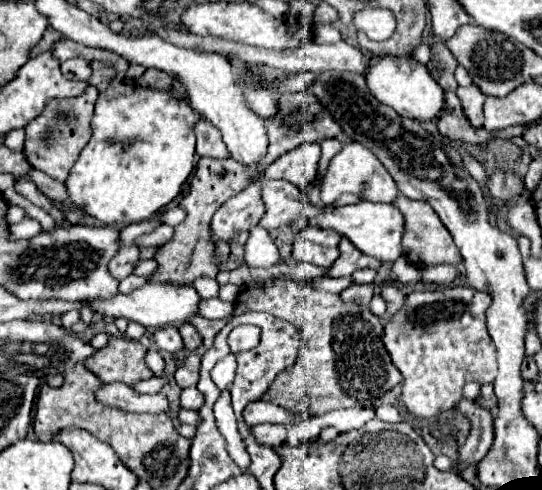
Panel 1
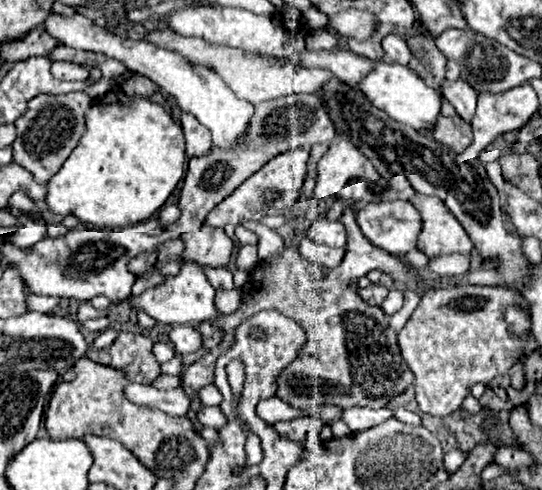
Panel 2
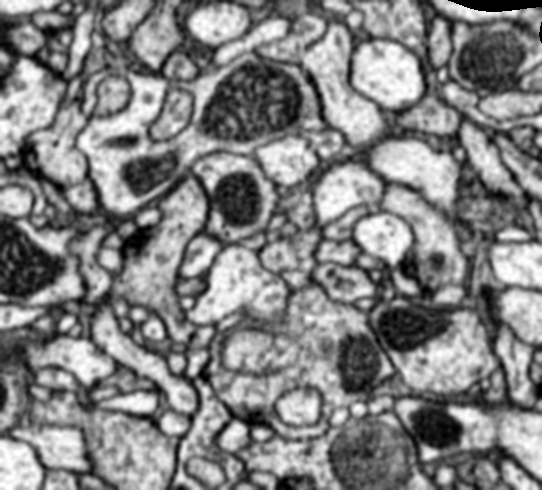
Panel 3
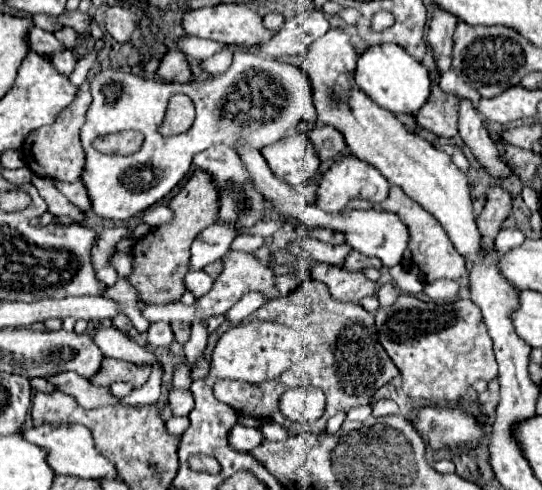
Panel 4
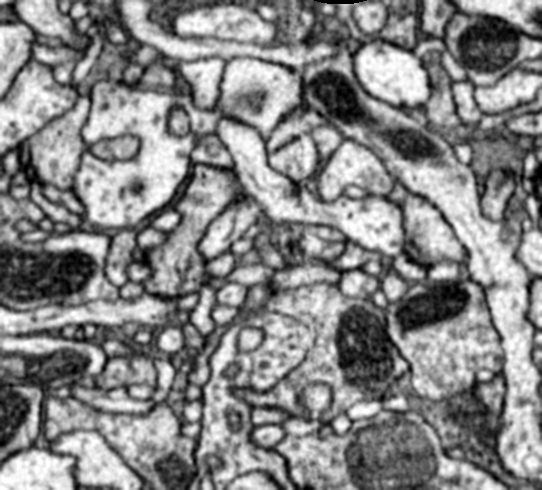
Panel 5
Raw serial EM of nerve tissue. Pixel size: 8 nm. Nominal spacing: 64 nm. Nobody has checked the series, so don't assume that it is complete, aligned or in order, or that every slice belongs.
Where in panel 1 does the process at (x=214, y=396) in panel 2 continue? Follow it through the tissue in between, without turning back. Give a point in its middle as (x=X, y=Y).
(x=190, y=398)

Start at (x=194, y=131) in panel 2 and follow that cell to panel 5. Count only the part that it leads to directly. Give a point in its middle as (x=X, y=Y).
(x=211, y=152)

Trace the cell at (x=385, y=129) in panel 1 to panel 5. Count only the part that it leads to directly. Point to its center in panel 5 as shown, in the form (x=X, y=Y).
(x=425, y=165)

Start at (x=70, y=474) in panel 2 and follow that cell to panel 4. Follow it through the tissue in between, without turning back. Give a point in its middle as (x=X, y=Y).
(x=10, y=472)

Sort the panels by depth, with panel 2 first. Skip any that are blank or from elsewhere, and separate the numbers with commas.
2, 1, 5, 4, 3

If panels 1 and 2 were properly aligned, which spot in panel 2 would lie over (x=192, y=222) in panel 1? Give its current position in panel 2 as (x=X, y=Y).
(x=181, y=224)

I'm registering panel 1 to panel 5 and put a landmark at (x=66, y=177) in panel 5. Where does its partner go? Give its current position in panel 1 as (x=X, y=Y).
(x=67, y=169)

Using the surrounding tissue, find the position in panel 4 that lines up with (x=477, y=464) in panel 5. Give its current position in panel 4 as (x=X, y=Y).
(x=464, y=476)

